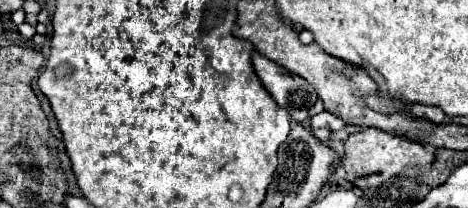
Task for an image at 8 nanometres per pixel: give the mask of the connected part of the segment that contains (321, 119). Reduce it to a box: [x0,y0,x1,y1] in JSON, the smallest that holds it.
[310,111,344,131]

